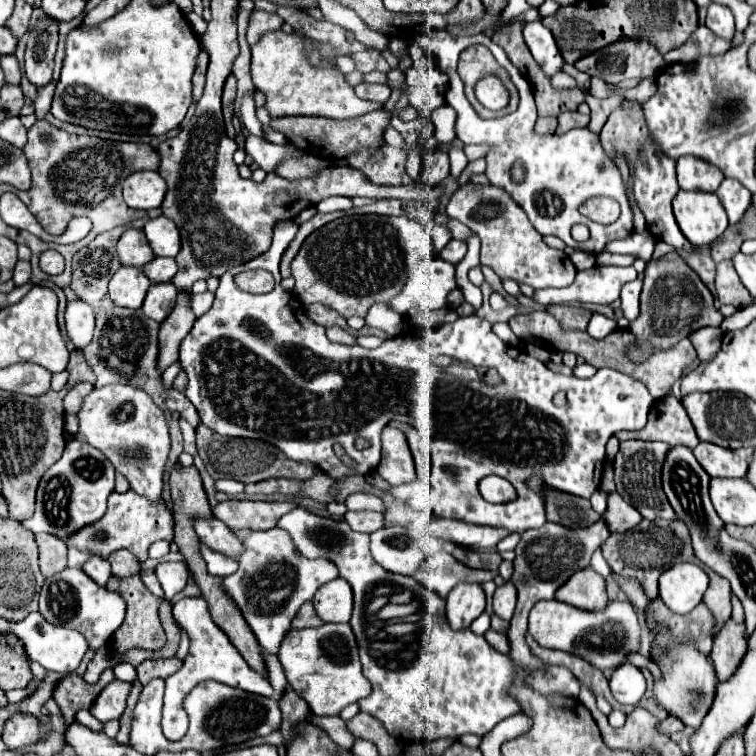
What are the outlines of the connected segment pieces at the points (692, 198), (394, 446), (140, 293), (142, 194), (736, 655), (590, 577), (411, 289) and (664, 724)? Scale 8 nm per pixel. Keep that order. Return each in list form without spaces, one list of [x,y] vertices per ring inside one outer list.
[[[679,191],[673,199],[673,213],[681,233],[693,245],[709,245],[727,229],[727,215],[715,193]]]
[[[383,427],[381,433],[383,443],[383,463],[377,465],[377,473],[389,483],[389,485],[401,485],[411,483],[417,479],[415,475],[415,463],[411,449],[407,445],[407,437],[397,427]]]
[[[119,267],[119,271],[109,281],[109,297],[119,307],[139,309],[143,305],[149,285],[151,281],[145,277],[143,269]]]
[[[137,171],[127,177],[123,185],[123,199],[133,209],[159,207],[165,197],[167,185],[157,171]]]
[[[733,619],[725,621],[713,639],[713,651],[709,655],[715,663],[719,681],[729,677],[729,673],[737,669],[737,661],[741,661],[741,657],[745,655],[745,649],[747,649],[745,621],[741,623]]]
[[[591,567],[581,569],[573,573],[569,581],[555,591],[555,599],[563,603],[571,603],[573,607],[587,609],[587,611],[603,609],[607,601],[605,577],[601,577]]]
[[[433,259],[423,271],[413,273],[403,291],[389,303],[399,315],[431,313],[447,305],[447,293],[453,289],[453,265]]]
[[[667,717],[658,725],[658,731],[668,736],[679,729],[683,729],[683,725],[681,725],[681,721],[677,721],[677,717]]]

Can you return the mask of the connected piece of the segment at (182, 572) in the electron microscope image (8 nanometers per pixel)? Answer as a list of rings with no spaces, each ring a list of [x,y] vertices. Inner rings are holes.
[[[165,561],[165,563],[159,563],[155,567],[155,575],[165,591],[165,597],[167,601],[179,593],[185,583],[187,583],[187,577],[189,577],[189,571],[185,567],[185,563],[177,563],[177,561]]]

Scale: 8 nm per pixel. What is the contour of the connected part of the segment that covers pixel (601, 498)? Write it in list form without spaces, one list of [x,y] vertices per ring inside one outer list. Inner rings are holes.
[[[597,489],[597,491],[591,495],[591,505],[593,505],[593,509],[595,509],[597,513],[603,513],[605,507],[607,507],[607,493],[601,491],[601,489]]]

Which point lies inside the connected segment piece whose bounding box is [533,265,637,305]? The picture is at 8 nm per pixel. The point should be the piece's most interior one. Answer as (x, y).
(599, 284)

